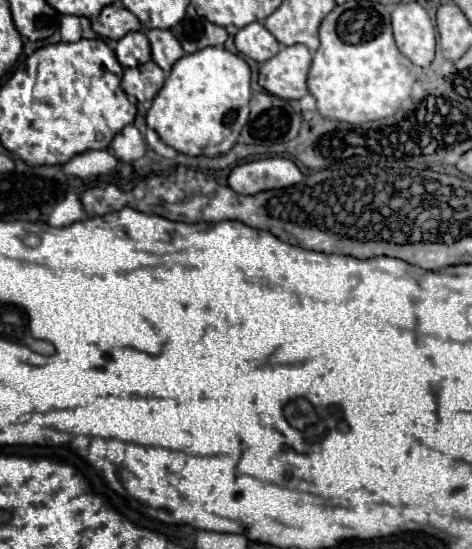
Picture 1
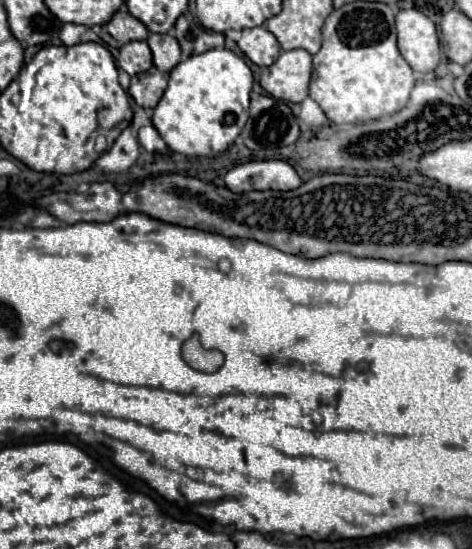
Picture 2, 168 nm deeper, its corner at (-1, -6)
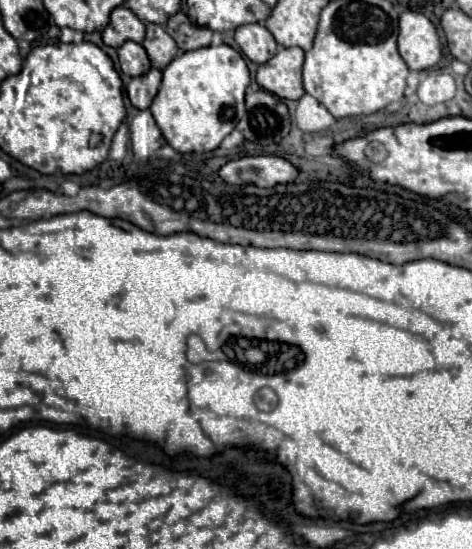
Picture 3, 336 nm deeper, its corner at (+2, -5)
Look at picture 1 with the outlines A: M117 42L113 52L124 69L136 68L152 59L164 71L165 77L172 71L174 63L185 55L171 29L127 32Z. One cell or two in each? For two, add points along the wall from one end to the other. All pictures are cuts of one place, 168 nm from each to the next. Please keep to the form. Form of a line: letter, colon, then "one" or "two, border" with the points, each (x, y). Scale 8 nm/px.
A: two, border (145, 31), (145, 36), (149, 41), (151, 58)

